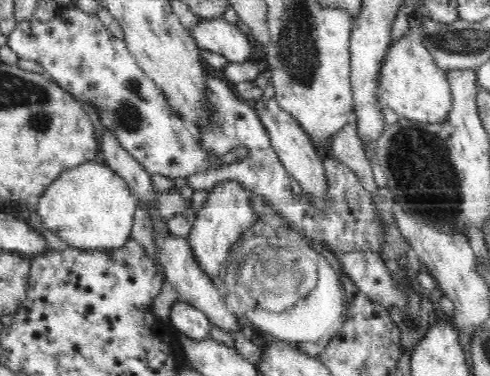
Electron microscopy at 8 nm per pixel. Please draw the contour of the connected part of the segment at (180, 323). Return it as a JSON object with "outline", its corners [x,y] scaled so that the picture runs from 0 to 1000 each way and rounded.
{"outline":[[[359,801],[349,814],[347,856],[365,888],[376,888],[394,904],[427,902],[433,872],[424,843],[390,809]]]}

